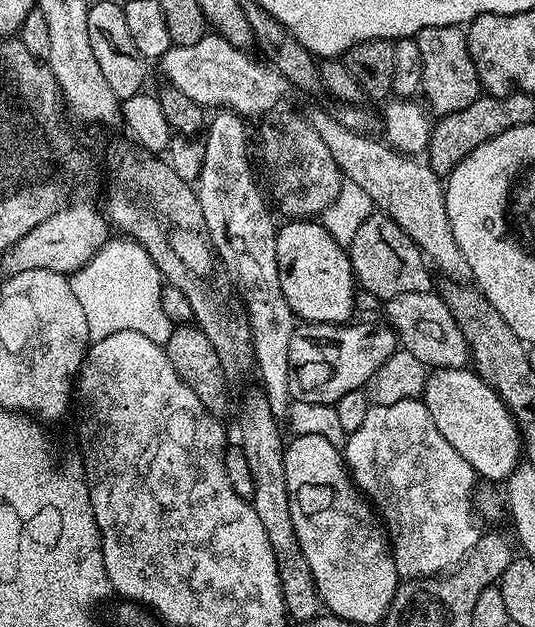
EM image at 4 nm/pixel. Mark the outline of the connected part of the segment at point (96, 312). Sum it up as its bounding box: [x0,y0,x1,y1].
[69,238,173,346]

